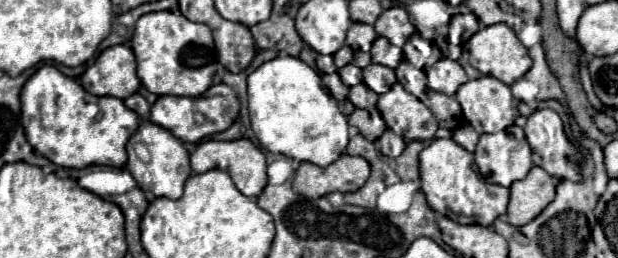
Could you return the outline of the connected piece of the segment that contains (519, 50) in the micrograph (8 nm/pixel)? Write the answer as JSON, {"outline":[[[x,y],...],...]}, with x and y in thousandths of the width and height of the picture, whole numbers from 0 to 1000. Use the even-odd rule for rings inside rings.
{"outline":[[[814,89],[782,105],[782,112],[775,112],[775,128],[769,128],[769,143],[762,143],[759,244],[782,291],[798,291],[820,329],[843,306],[859,267],[859,221],[853,205],[853,190],[843,174],[837,136]]]}

